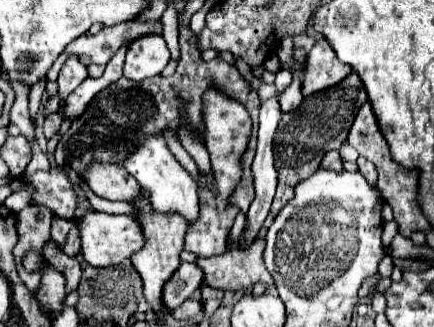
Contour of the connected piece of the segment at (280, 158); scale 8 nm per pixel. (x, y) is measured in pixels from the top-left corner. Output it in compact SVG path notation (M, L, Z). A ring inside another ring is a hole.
M351 73L341 83L305 97L305 101L299 105L297 111L283 113L277 135L275 135L275 167L279 173L279 185L271 205L271 213L267 217L269 225L273 223L281 207L285 207L291 201L295 185L319 169L321 157L329 149L333 149L333 143L343 143L347 139L353 119L363 103L367 103L367 91L359 75Z

